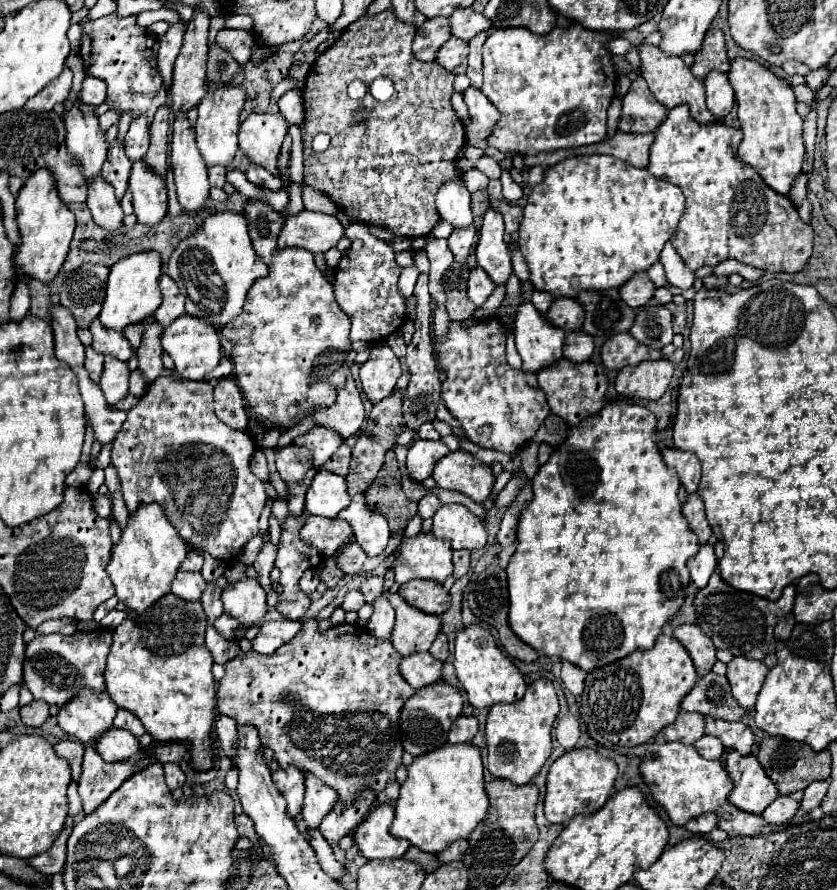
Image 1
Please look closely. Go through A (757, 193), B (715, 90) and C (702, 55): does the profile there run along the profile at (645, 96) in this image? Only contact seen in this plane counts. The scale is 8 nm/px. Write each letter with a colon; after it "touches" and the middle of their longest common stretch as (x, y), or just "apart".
A: touches (662, 121)
B: apart
C: apart

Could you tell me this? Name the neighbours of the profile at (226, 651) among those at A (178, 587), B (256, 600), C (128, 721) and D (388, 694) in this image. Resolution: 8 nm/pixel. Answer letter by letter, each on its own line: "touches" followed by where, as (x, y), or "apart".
A: apart
B: apart
C: apart
D: touches (232, 658)

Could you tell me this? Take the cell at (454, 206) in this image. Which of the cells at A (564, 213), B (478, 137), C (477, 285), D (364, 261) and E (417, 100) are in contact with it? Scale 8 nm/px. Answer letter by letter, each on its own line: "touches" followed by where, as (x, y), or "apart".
A: apart
B: apart
C: apart
D: apart
E: touches (436, 193)

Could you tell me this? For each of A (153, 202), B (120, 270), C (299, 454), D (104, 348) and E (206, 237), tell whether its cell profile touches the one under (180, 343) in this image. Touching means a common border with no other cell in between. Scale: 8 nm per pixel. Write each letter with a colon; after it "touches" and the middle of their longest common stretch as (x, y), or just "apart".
A: apart
B: apart
C: apart
D: apart
E: touches (203, 321)

